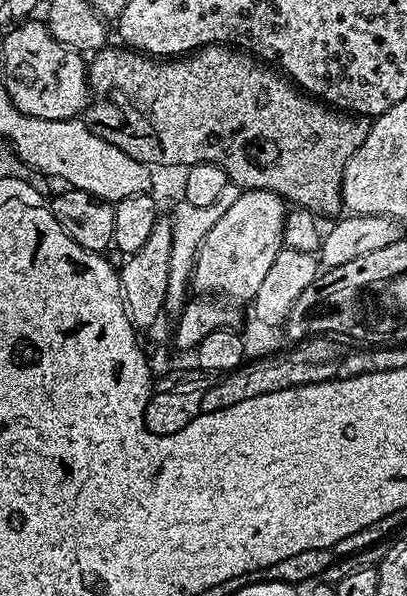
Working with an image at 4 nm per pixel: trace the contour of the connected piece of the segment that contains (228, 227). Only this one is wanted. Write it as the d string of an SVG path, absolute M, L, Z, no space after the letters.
M245 190L238 200L202 240L192 263L191 289L200 296L219 296L233 303L251 303L262 280L274 264L274 256L285 249L284 221L288 219L289 207L283 198L269 190Z

